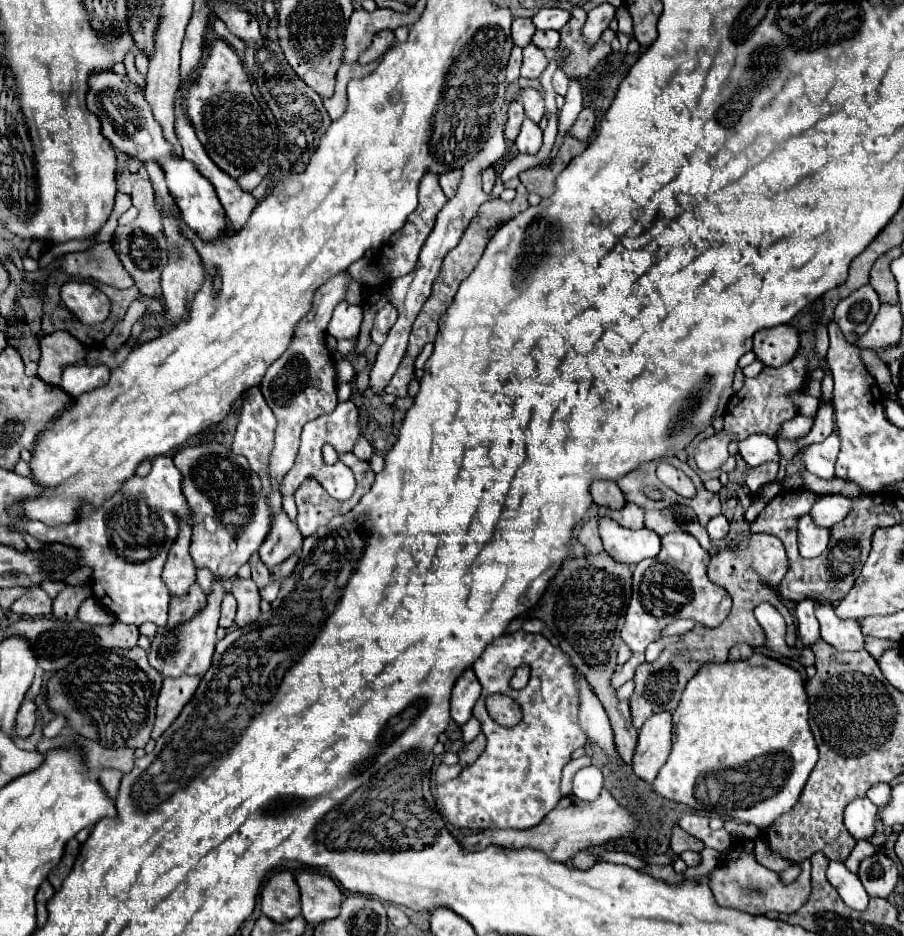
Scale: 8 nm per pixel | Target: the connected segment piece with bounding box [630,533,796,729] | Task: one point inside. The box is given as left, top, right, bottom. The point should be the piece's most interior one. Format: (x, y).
(751, 572)

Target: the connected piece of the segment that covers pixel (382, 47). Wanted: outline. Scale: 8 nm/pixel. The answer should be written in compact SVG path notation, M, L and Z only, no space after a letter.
M380 31L376 37L374 37L374 41L372 41L372 45L358 57L358 61L360 63L370 63L370 61L376 61L378 57L382 57L386 51L388 51L388 47L394 43L394 33L392 31Z

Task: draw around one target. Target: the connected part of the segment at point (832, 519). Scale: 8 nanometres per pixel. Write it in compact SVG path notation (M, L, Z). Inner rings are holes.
M826 495L826 497L820 497L814 503L810 515L814 517L816 525L820 525L820 527L832 527L840 519L844 519L850 509L852 509L852 503L850 503L848 497L842 497L842 495Z

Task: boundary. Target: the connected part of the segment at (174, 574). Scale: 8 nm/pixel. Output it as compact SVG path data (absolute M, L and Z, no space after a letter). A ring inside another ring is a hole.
M180 521L180 535L168 553L162 573L162 581L166 583L172 597L188 595L190 587L196 583L196 567L188 553L190 541L192 541L192 527Z

